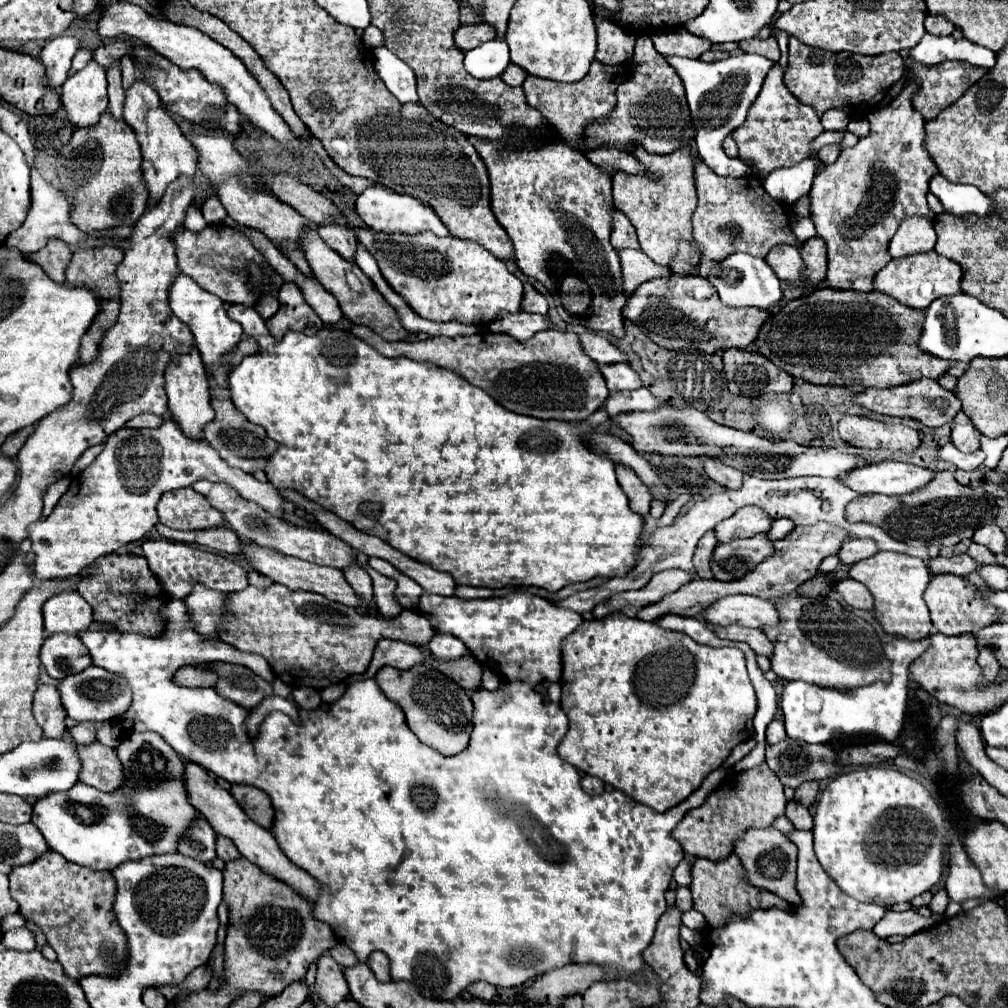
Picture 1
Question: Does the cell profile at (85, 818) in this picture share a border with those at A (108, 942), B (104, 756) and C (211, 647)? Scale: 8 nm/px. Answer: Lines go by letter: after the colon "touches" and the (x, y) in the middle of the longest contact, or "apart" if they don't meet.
A: touches (77, 863)
B: touches (113, 788)
C: touches (163, 741)

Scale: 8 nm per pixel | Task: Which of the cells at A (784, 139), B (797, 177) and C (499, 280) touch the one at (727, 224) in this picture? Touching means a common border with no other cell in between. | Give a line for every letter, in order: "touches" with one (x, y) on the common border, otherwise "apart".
A: touches (756, 174)
B: touches (769, 194)
C: apart

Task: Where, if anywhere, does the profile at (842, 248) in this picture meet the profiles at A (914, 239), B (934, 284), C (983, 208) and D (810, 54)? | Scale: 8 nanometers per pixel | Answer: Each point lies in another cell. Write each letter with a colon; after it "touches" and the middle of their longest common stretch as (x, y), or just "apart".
A: touches (899, 226)
B: touches (879, 271)
C: touches (929, 180)
D: touches (873, 110)

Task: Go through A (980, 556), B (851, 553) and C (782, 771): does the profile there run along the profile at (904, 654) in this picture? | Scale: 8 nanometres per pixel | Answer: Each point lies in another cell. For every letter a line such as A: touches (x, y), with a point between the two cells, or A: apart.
A: apart
B: apart
C: touches (809, 743)

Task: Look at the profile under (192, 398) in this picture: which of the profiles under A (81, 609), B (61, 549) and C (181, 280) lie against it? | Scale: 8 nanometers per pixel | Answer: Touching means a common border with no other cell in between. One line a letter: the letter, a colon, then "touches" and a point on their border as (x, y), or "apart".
A: apart
B: touches (182, 431)
C: touches (203, 362)

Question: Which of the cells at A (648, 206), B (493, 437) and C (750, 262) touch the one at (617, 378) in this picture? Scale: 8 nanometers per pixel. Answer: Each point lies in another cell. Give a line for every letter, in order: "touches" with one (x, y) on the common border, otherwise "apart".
A: apart
B: apart
C: apart

